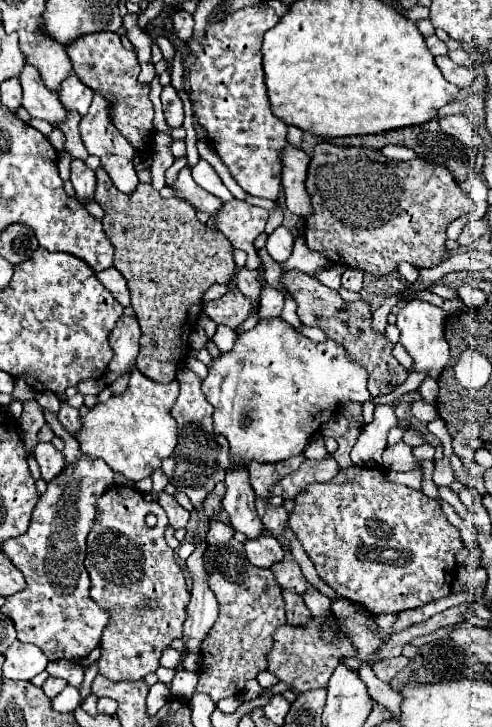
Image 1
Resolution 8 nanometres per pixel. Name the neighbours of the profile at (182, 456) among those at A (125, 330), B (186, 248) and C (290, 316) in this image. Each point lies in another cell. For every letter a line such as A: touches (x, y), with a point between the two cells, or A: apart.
A: apart
B: touches (177, 370)
C: apart

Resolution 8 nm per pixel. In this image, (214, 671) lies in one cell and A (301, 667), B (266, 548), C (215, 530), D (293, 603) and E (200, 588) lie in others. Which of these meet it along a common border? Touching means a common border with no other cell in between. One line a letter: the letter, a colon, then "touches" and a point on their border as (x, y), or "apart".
A: touches (272, 644)
B: touches (251, 562)
C: touches (220, 543)
D: touches (284, 605)
E: touches (213, 595)

